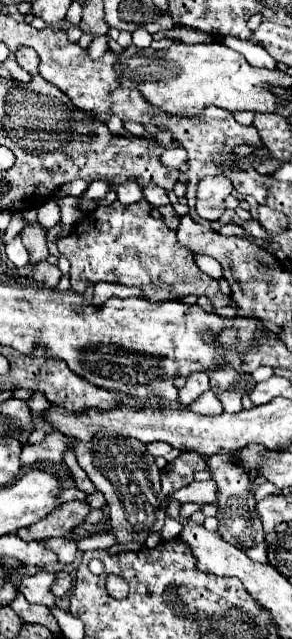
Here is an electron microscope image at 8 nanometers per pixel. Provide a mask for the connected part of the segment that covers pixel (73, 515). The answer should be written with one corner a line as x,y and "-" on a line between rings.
68,501
58,509
56,513
50,513
44,517
44,521
38,521
36,525
30,525
26,529
20,529
16,535
24,541
36,541
36,539
50,539
50,537
64,537
74,527
82,525
90,507
84,501

